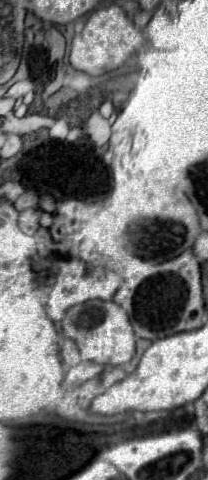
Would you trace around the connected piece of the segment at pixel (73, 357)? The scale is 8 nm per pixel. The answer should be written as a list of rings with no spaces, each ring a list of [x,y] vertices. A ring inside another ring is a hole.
[[[64,339],[60,355],[62,355],[66,365],[78,365],[80,363],[80,353],[78,353],[78,347],[76,347],[76,343],[72,339]]]

